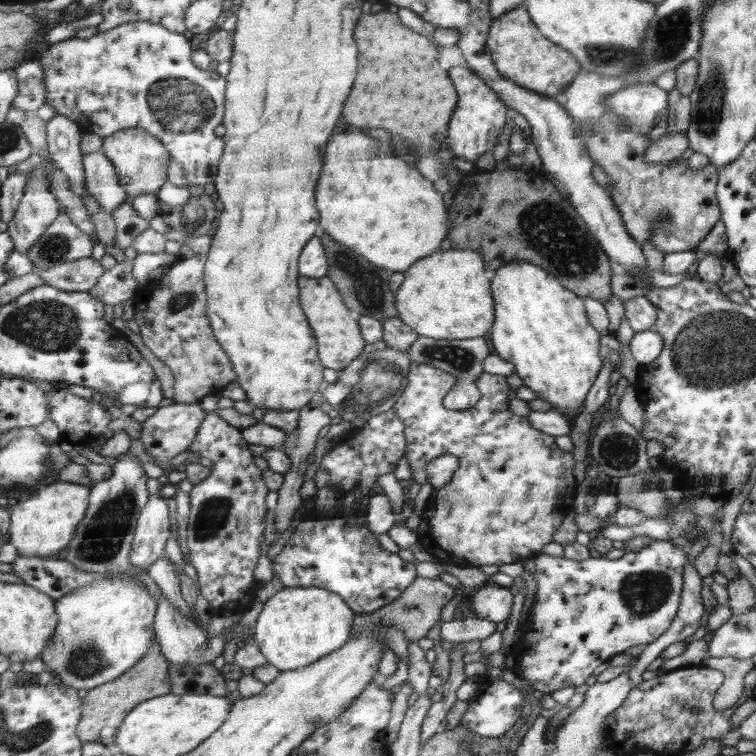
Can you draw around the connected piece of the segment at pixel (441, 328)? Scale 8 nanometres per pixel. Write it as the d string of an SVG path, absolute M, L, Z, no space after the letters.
M471 249L435 252L412 264L395 293L398 318L419 336L435 339L467 339L484 336L495 323L494 294L489 274L484 276L485 258Z

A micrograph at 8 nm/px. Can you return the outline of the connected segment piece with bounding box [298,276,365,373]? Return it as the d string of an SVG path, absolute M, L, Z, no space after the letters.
M302 276L299 278L298 286L299 304L304 306L303 314L316 339L320 362L340 373L357 357L356 352L358 354L362 352L365 341L362 330L360 326L356 330L356 318L350 314L350 310L343 304L335 285L327 277L309 278Z

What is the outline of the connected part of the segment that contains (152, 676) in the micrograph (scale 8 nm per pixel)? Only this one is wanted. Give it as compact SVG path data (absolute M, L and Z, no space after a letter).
M156 636L152 650L144 660L119 679L92 689L84 698L84 720L80 723L79 734L83 742L102 742L115 747L120 728L127 716L147 700L167 695L171 692L170 661L162 651L162 643Z

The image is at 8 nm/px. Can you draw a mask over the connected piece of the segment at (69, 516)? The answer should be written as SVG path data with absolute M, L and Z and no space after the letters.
M58 481L38 492L22 493L20 497L30 499L21 503L19 498L18 504L11 508L11 543L18 548L20 556L52 557L68 548L77 538L79 527L91 507L92 489L91 485Z

